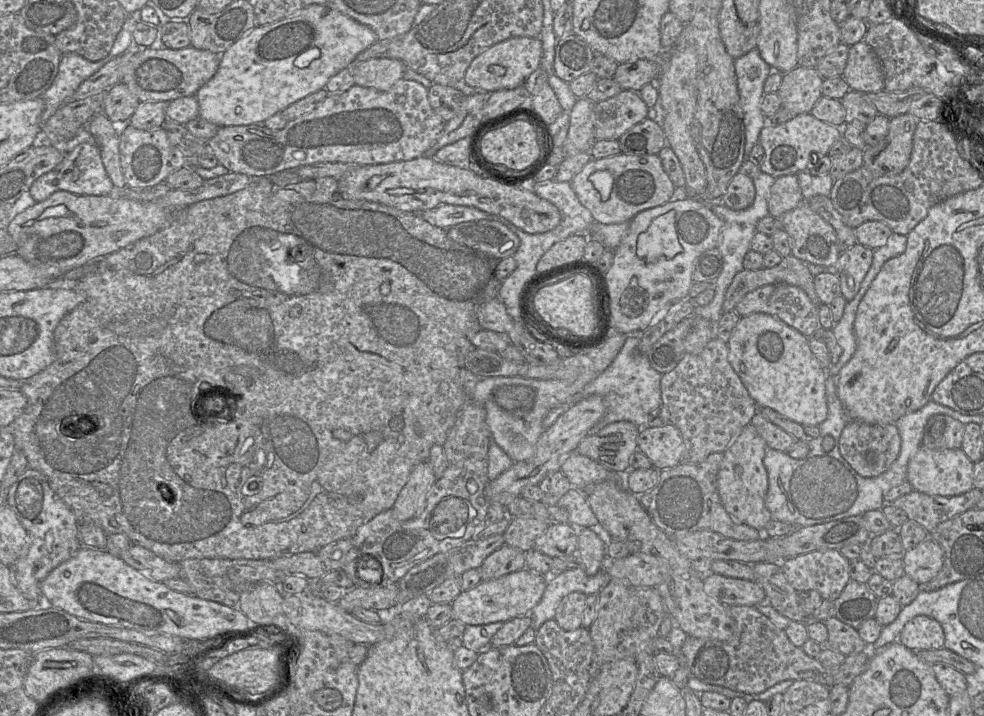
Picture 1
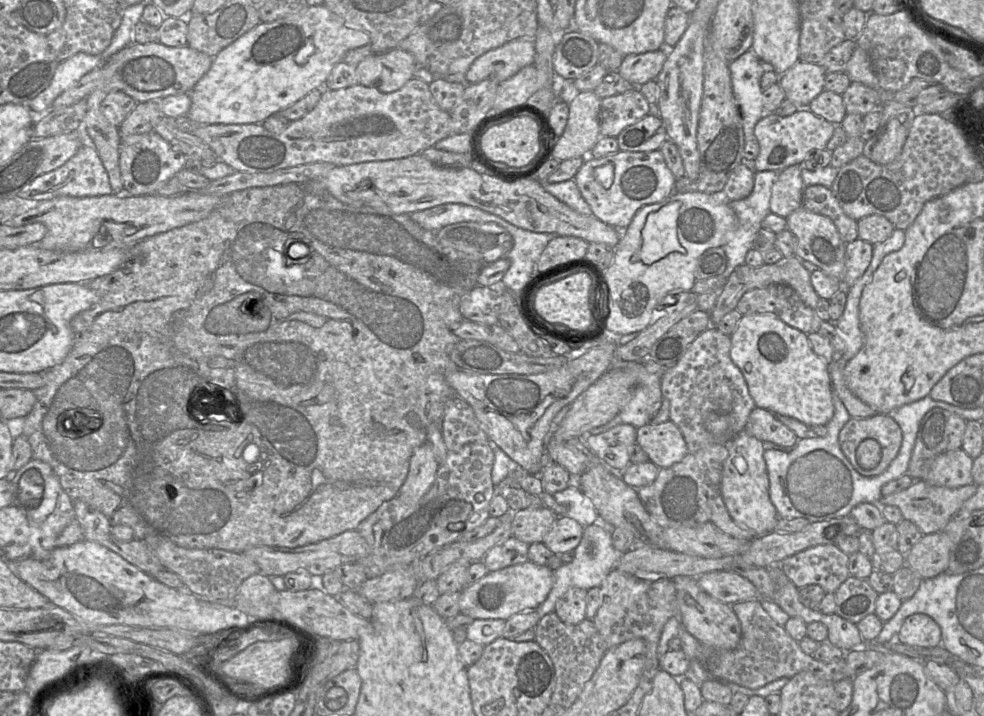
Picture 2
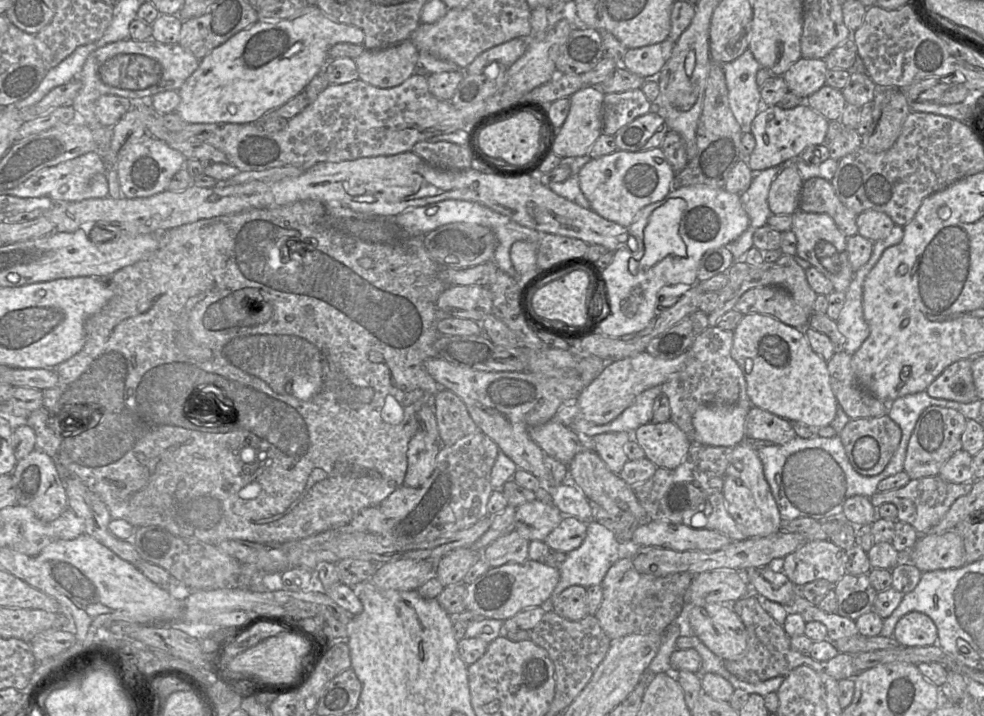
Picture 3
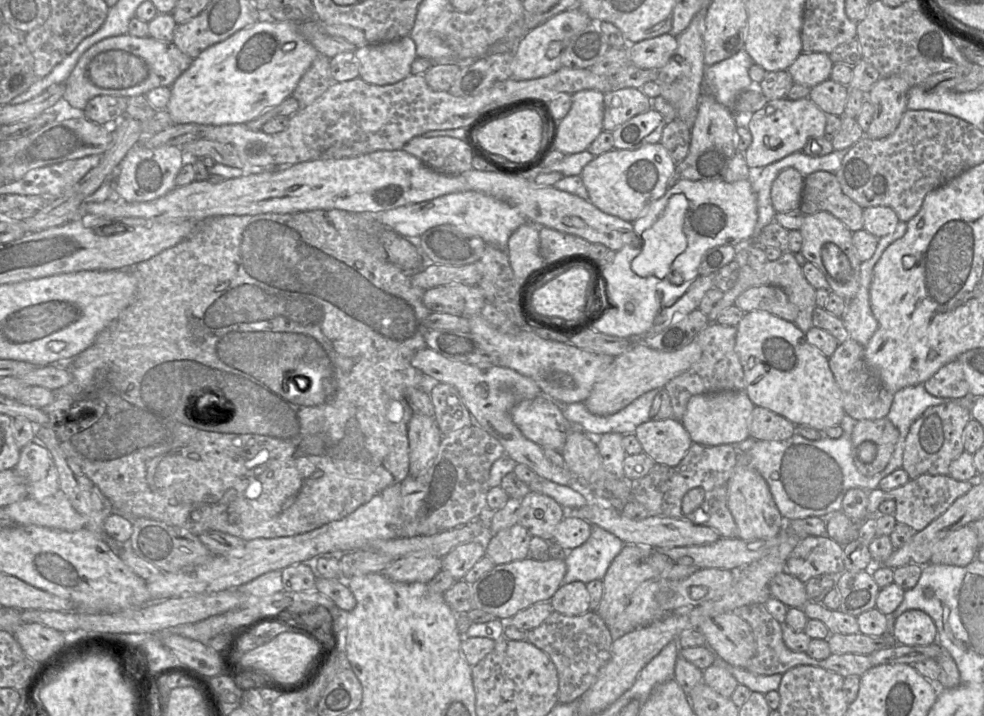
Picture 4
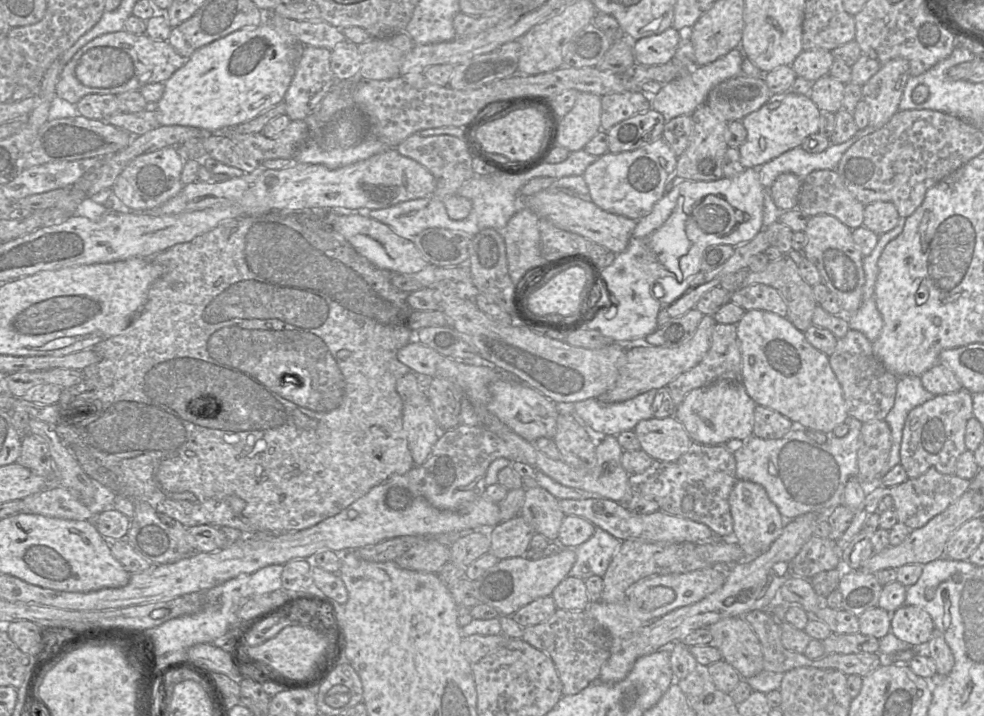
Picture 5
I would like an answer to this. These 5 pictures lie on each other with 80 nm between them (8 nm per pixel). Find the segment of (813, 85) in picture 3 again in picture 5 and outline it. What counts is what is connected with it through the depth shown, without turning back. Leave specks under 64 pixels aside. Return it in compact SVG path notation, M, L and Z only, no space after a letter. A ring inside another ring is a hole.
M823 49L803 50L791 64L797 77L811 82L829 74L834 62L831 51Z

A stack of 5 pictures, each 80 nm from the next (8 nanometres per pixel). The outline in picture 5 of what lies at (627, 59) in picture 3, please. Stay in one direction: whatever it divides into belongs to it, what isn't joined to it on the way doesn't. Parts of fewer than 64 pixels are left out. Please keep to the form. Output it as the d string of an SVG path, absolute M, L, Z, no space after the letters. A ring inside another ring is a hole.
M673 27L660 34L632 41L635 61L644 65L670 63L681 41L680 32Z

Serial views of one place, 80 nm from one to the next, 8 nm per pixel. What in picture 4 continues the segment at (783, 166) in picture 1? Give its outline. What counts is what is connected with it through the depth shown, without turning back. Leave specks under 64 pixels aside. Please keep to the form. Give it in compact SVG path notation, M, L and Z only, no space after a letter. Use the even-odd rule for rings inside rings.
M786 98L767 101L767 103L745 119L745 125L752 135L752 142L744 152L744 159L749 168L765 167L789 154L802 151L811 138L824 137L826 113L809 98L789 100Z

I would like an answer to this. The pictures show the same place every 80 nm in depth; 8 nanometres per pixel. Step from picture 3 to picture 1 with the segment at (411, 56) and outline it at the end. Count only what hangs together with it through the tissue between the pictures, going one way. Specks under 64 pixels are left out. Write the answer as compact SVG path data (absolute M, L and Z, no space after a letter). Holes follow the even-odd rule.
M371 58L360 63L353 62L349 68L356 85L386 92L403 79L408 67L399 59Z

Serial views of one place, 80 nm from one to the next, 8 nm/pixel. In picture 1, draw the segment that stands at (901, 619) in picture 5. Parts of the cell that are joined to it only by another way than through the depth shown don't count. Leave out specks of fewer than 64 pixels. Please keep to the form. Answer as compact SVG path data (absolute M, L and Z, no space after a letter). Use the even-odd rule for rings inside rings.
M919 615L906 623L898 641L912 651L935 650L944 648L945 634L937 620Z

